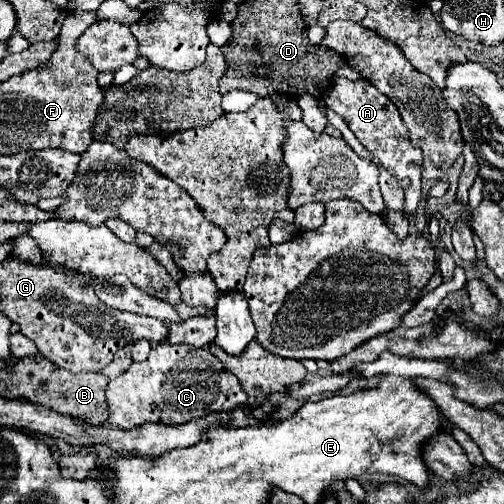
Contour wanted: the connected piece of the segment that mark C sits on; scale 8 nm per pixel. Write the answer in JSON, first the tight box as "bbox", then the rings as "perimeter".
{"bbox":[105,342,247,430],"perimeter":[[[163,342],[151,348],[145,362],[133,362],[127,372],[109,380],[105,400],[109,404],[109,424],[121,430],[131,430],[147,422],[176,426],[211,412],[231,412],[247,404],[247,394],[243,392],[239,380],[223,368],[223,364],[209,352],[209,348],[195,350],[195,346],[169,346]]]}

